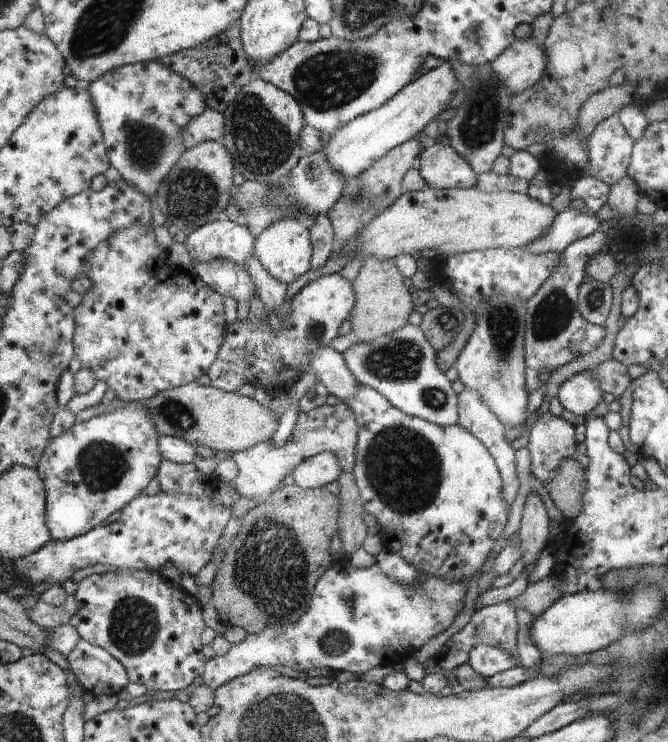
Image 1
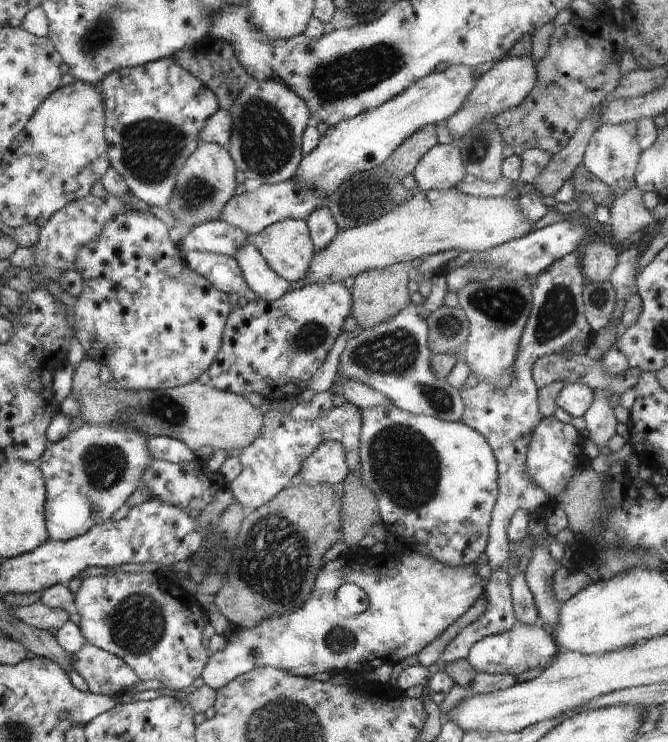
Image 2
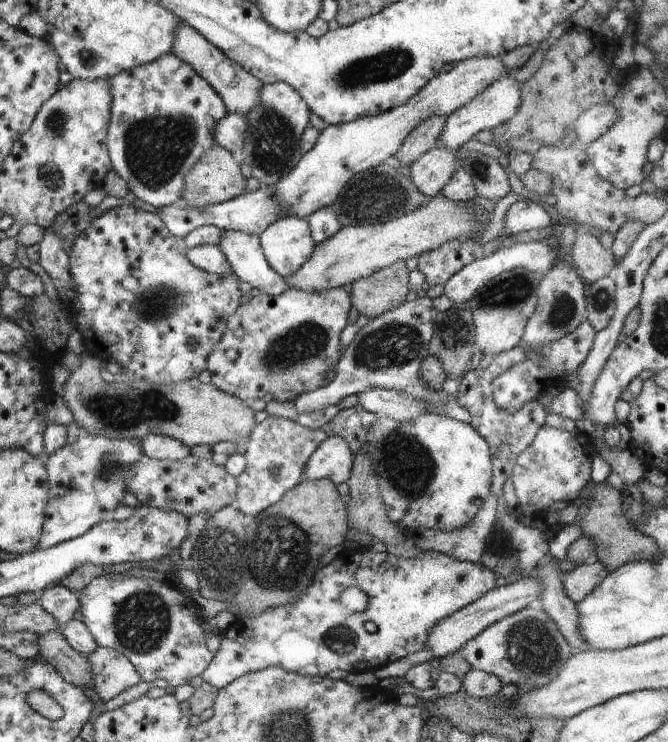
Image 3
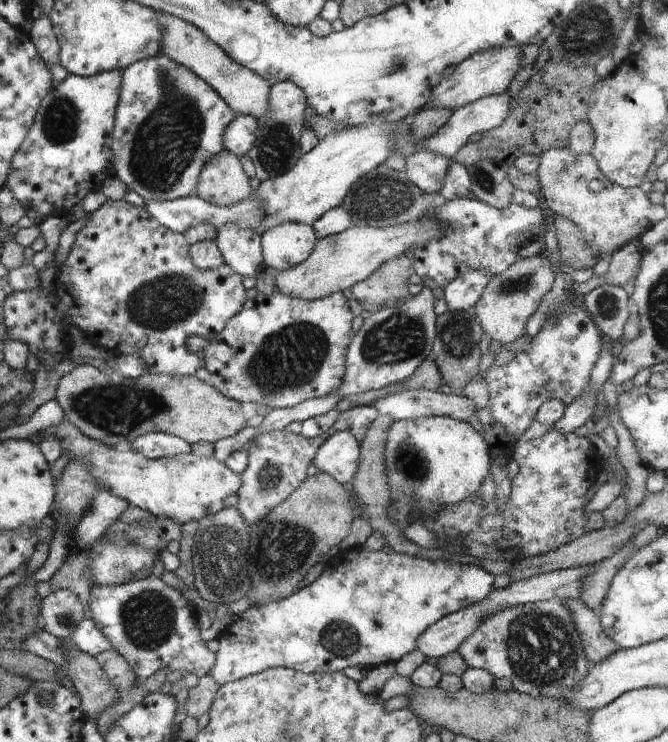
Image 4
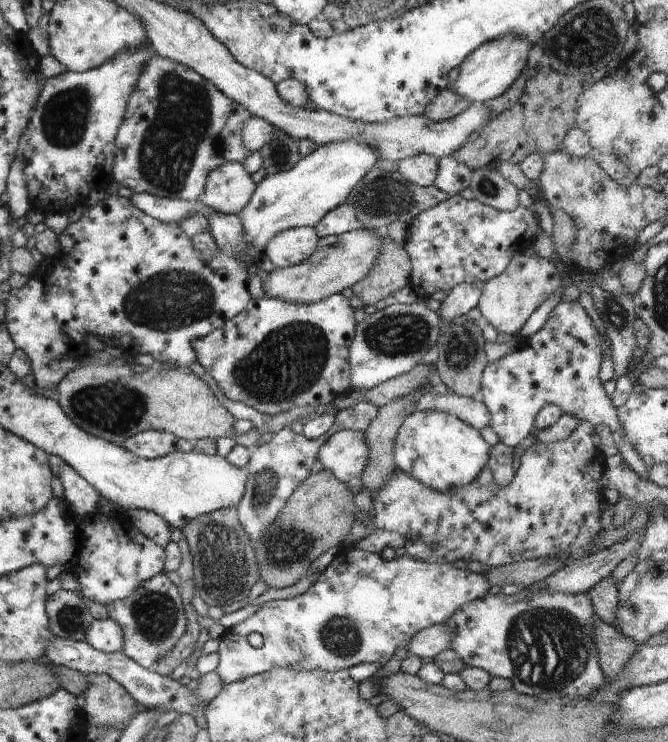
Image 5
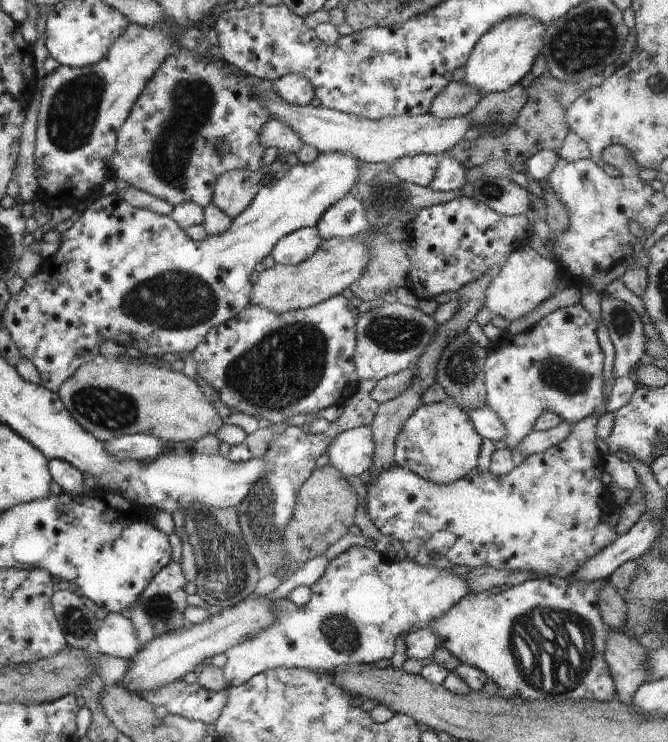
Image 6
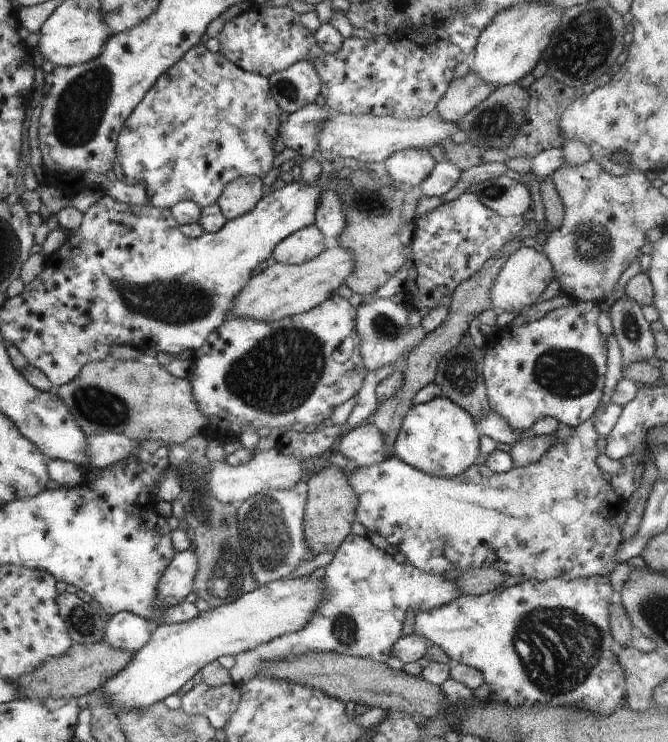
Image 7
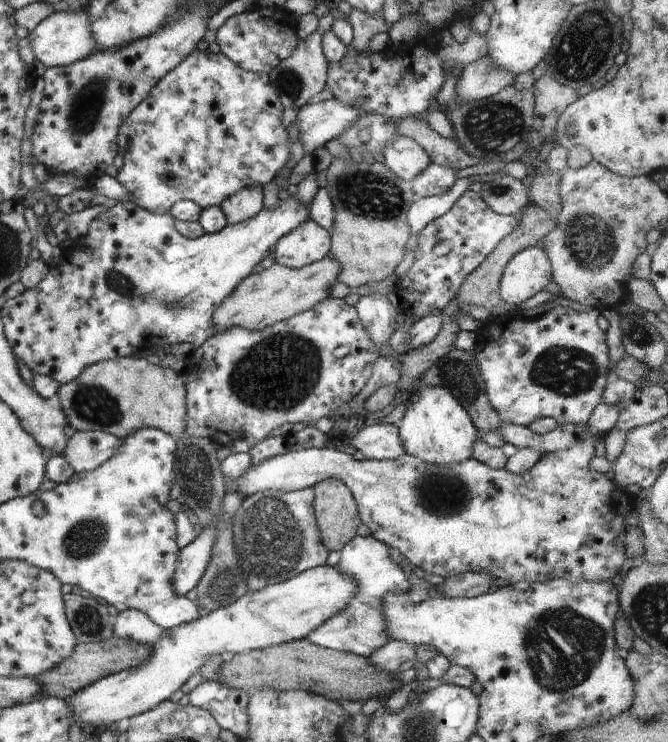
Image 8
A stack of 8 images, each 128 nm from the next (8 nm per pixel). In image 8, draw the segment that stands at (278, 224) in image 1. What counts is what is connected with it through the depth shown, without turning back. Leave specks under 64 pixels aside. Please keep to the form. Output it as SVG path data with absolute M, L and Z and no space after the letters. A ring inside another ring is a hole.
M308 219L278 240L272 258L284 267L303 268L329 256L330 250L329 232Z

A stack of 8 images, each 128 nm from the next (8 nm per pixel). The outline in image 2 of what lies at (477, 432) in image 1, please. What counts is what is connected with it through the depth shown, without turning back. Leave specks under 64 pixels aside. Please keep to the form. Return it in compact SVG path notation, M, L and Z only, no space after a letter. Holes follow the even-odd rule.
M572 251L555 260L546 270L537 274L532 282L533 297L529 317L519 342L516 360L512 363L511 381L507 384L507 389L497 389L488 381L482 380L476 386L460 388L461 399L465 406L461 421L477 430L491 446L497 460L499 491L491 512L489 537L483 552L483 559L491 568L484 594L487 599L487 609L446 645L440 654L441 665L465 659L474 642L486 635L506 632L517 621L511 597L511 577L508 575L508 569L514 562L514 554L512 544L506 536L506 529L516 510L527 510L529 514L534 514L550 500L539 486L530 482L525 471L527 446L535 426L542 420L538 404L538 388L533 381L533 366L539 358L546 355L559 354L568 358L565 348L574 339L583 343L592 342L595 333L592 332L585 317L583 303L583 286L586 281L581 271L579 251Z

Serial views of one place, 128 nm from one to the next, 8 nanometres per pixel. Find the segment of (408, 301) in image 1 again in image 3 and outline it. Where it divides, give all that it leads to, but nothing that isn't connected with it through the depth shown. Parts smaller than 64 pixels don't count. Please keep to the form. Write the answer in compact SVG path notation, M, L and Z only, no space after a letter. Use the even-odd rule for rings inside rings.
M396 261L366 278L358 279L353 282L352 306L369 319L396 308L406 301L406 294L410 292L408 274L410 271L405 261Z

